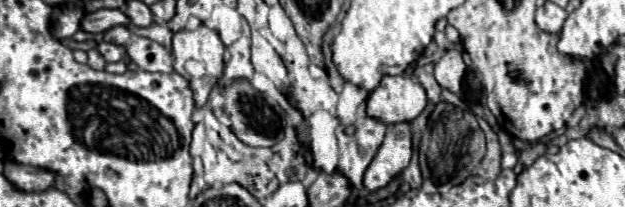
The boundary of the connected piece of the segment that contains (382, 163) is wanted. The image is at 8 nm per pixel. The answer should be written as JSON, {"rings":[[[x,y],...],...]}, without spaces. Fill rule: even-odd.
{"rings":[[[407,122],[389,124],[385,140],[365,172],[365,188],[379,190],[401,174],[411,160],[411,128]]]}

